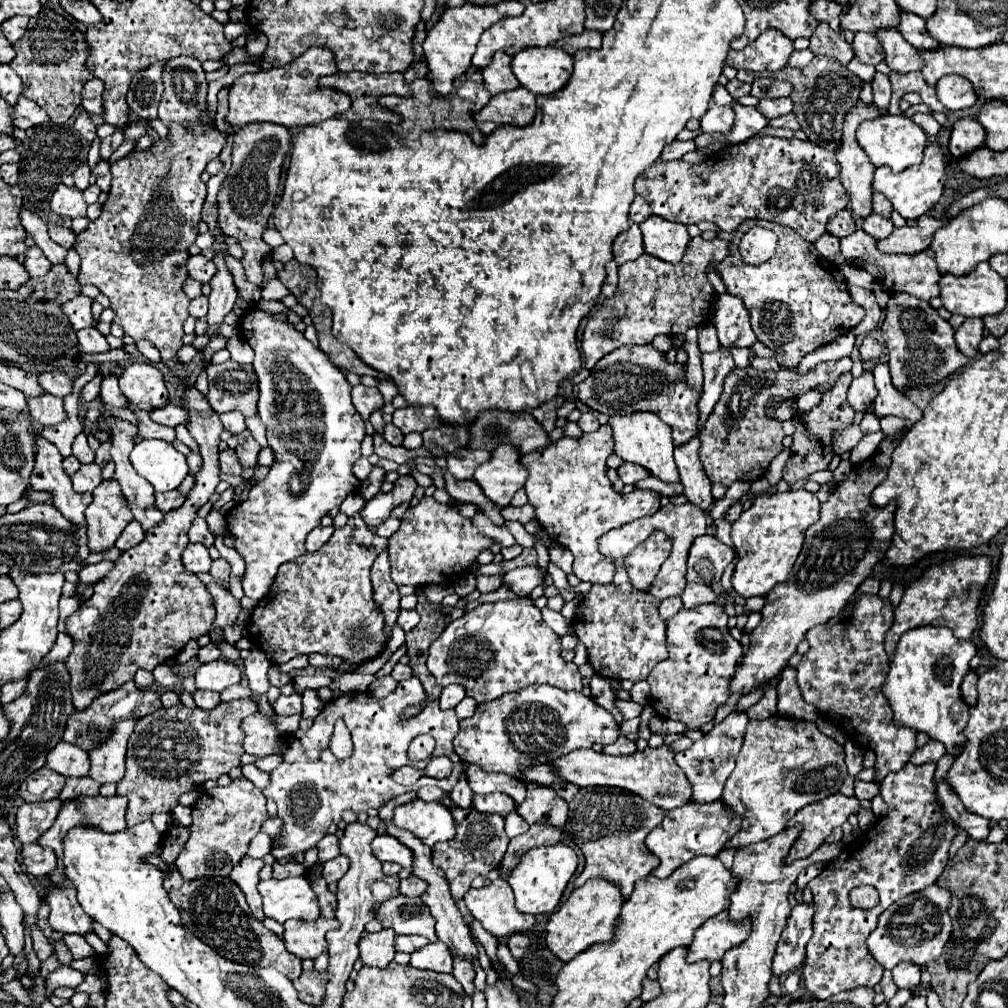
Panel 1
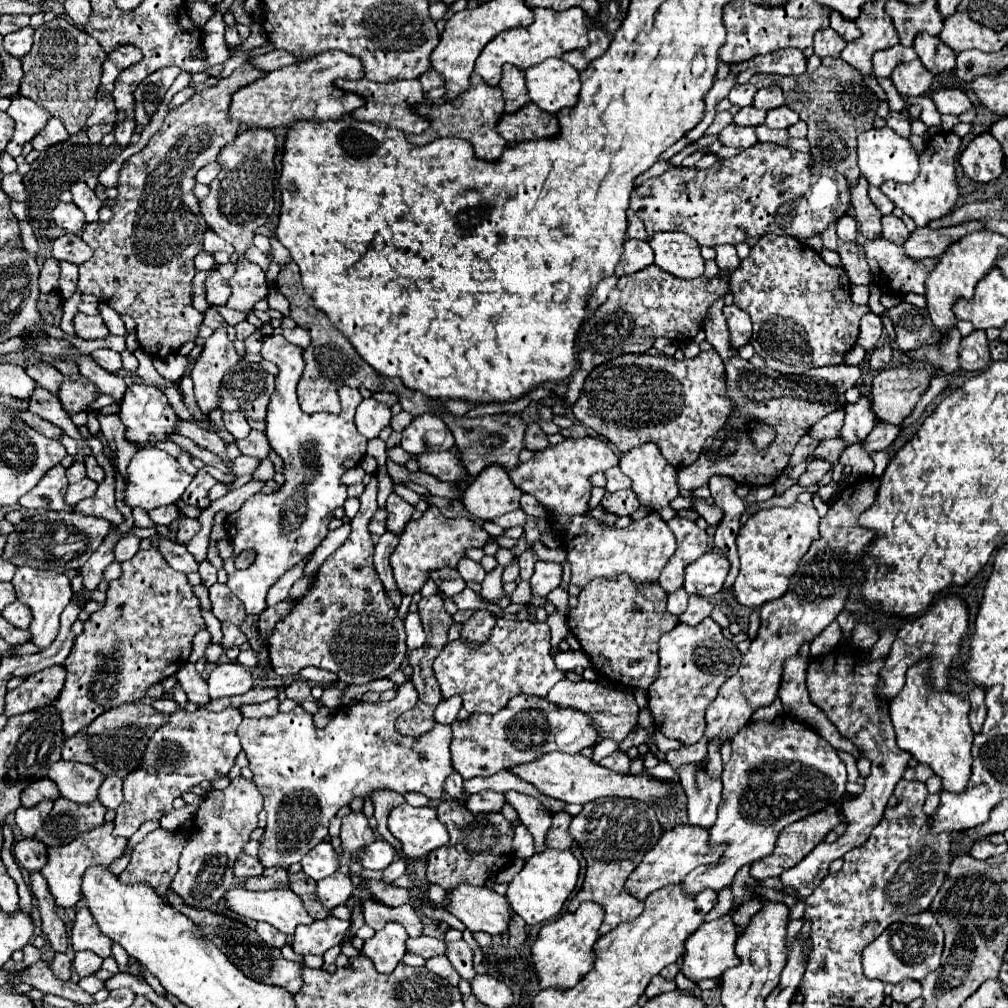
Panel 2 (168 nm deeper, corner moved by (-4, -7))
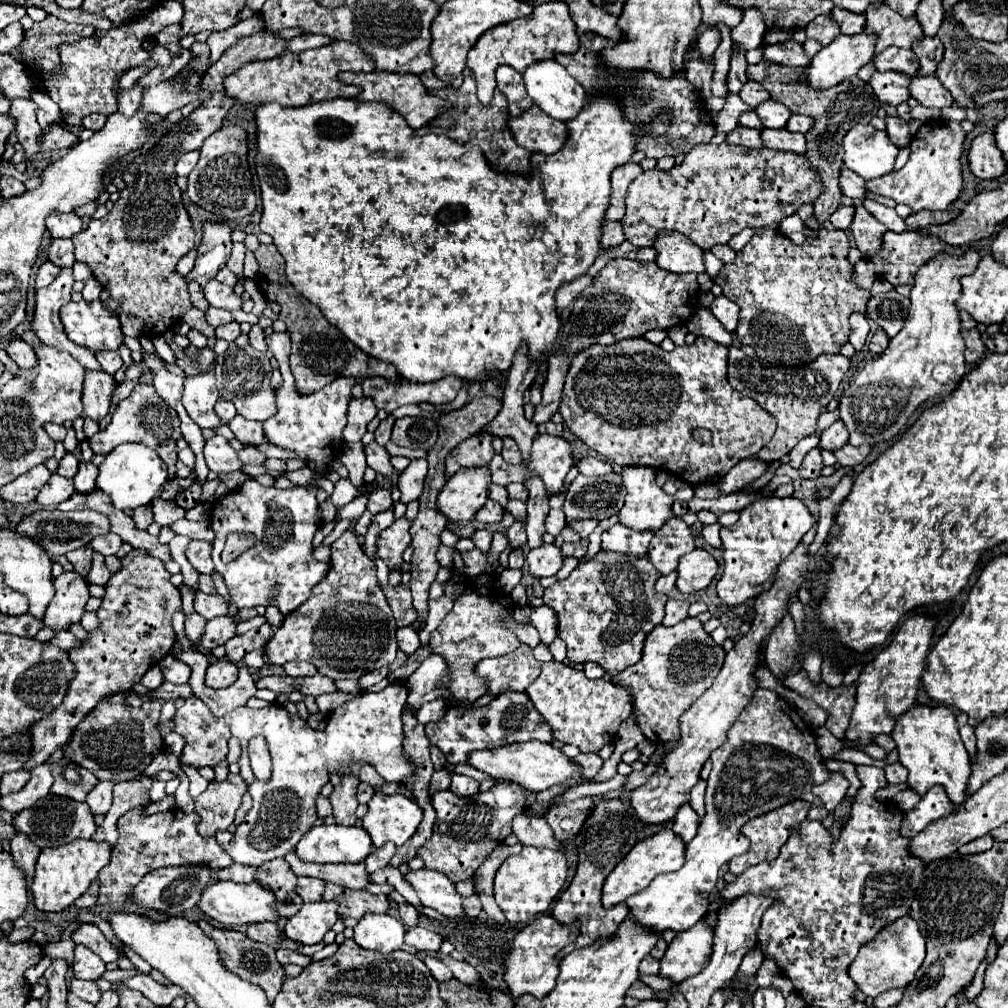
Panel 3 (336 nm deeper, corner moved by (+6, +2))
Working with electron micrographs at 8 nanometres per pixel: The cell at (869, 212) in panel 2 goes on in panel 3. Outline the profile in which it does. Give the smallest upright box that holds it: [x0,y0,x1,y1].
[851,205,887,257]

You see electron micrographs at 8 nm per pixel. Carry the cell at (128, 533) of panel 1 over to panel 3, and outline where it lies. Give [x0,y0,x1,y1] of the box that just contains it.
[91,533,123,555]

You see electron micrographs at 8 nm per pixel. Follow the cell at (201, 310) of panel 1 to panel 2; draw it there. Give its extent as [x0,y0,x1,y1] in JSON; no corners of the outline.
[203,308,225,328]

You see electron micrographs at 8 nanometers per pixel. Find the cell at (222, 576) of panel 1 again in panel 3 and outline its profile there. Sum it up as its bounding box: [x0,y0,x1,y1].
[195,591,229,619]

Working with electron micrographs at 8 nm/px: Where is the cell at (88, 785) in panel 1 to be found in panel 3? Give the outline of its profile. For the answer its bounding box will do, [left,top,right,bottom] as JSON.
[13,795,95,849]

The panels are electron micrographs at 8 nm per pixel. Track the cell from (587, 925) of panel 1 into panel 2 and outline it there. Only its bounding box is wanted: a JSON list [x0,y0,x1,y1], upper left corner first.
[531,902,603,990]

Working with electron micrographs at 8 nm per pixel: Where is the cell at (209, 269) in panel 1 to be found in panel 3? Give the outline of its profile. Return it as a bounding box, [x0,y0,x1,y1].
[205,279,241,311]

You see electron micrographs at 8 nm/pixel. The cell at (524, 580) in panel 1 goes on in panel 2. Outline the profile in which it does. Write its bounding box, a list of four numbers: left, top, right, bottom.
[531,562,561,598]

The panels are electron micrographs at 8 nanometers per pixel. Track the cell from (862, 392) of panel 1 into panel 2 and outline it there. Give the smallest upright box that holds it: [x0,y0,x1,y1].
[839,396,875,446]

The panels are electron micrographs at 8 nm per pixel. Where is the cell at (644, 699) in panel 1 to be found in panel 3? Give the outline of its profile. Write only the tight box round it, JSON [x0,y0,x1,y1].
[527,661,633,753]

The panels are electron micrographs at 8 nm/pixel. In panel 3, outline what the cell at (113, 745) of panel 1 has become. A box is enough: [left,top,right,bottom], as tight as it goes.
[87,781,113,813]

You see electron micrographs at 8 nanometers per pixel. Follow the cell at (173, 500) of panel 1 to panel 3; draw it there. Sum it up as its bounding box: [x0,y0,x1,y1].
[133,505,153,529]

